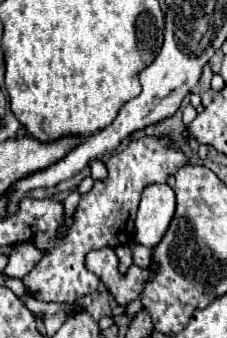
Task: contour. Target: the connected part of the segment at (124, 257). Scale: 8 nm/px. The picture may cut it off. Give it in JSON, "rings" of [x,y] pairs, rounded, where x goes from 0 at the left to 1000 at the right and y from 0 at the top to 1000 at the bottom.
{"rings":[[[515,728],[515,734],[507,734],[507,751],[515,751],[515,763],[524,763],[524,805],[533,805],[533,811],[559,811],[568,787],[586,781],[577,734],[568,734],[568,728]]]}

